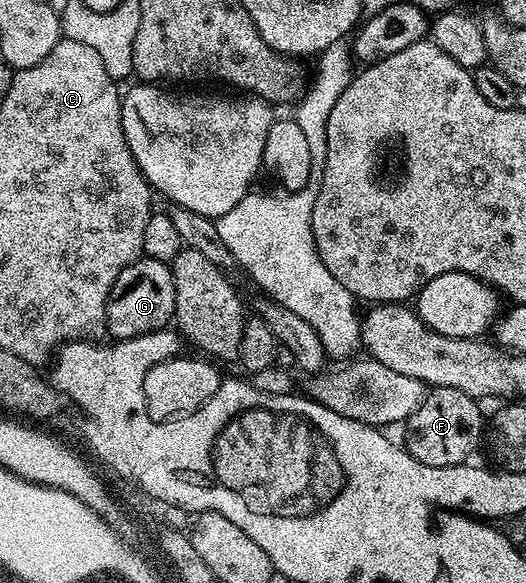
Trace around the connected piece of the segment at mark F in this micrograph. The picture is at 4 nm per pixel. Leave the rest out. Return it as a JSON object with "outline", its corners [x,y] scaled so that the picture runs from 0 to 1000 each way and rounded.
{"outline":[[[825,664],[808,684],[766,726],[770,753],[766,765],[804,798],[829,801],[875,801],[907,767],[914,746],[914,698],[909,686],[897,684],[873,667]]]}

